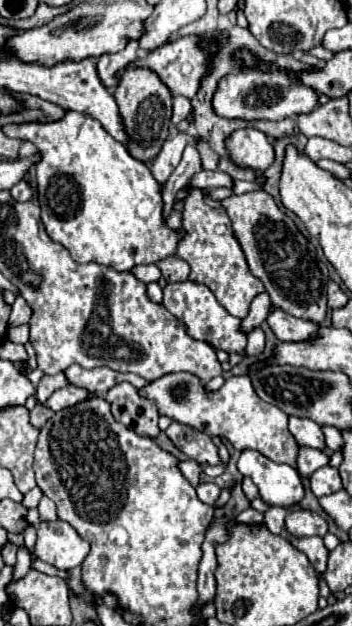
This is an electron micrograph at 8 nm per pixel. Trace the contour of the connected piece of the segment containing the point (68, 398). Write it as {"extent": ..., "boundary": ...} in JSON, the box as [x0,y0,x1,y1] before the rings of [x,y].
{"extent":[44,385,92,411],"boundary":[[[66,385],[62,389],[58,389],[44,405],[50,407],[52,411],[62,411],[66,407],[72,407],[72,405],[78,405],[82,401],[86,401],[92,393],[86,391],[86,389],[80,389],[76,385]]]}

